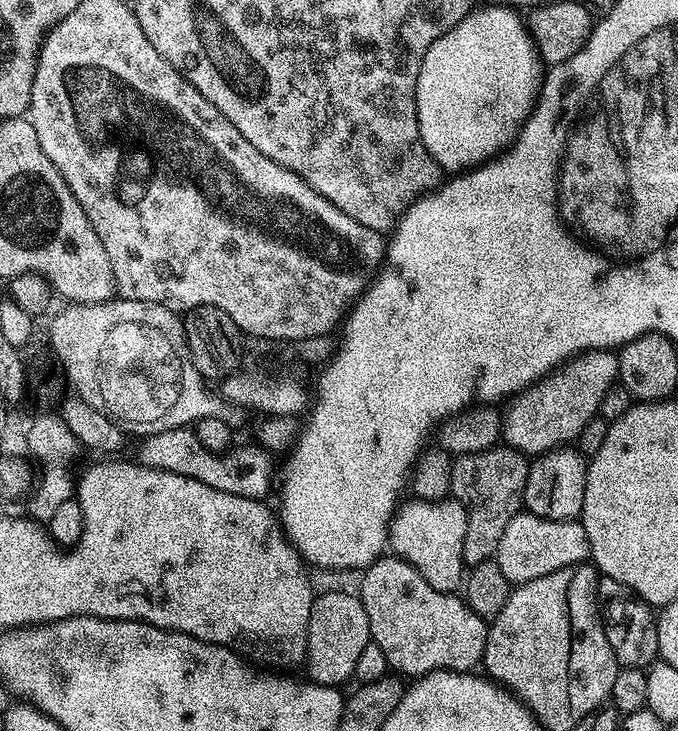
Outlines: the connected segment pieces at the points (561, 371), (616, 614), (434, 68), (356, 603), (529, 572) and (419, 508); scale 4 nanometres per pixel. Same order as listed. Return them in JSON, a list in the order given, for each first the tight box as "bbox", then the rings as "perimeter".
[{"bbox":[502,350,620,458],"perimeter":[[[597,350],[572,357],[567,364],[560,365],[557,371],[544,377],[537,384],[531,384],[525,392],[521,392],[507,405],[508,413],[505,411],[502,416],[503,443],[509,448],[517,448],[529,458],[535,458],[544,452],[553,452],[555,448],[561,446],[571,445],[582,434],[586,422],[597,419],[602,398],[606,398],[606,390],[610,390],[617,383],[619,374],[620,358],[615,351]]]},{"bbox":[596,575,658,668],"perimeter":[[[601,575],[596,581],[598,611],[604,625],[606,642],[610,642],[610,650],[614,650],[614,658],[620,668],[644,668],[657,659],[658,630],[656,629],[657,613],[653,605],[640,599],[622,582],[614,582],[614,578]]]},{"bbox":[416,6,542,174],"perimeter":[[[499,6],[479,8],[469,12],[458,26],[454,26],[454,30],[442,34],[442,38],[426,50],[426,58],[422,58],[422,70],[418,74],[416,109],[422,142],[441,169],[448,171],[449,168],[452,174],[482,164],[511,145],[536,105],[542,83],[542,61],[521,13]]]},{"bbox":[307,592,372,688],"perimeter":[[[324,592],[315,597],[310,610],[308,631],[307,679],[314,684],[325,684],[331,688],[344,686],[356,675],[358,658],[362,650],[372,643],[370,618],[366,618],[366,606],[362,606],[359,595],[352,592]]]},{"bbox":[495,510,591,586],"perimeter":[[[522,510],[510,518],[510,526],[502,533],[502,542],[498,542],[495,559],[506,574],[509,585],[519,586],[534,578],[554,574],[554,570],[583,564],[591,557],[590,542],[586,530],[579,519],[547,520],[538,518],[533,512]]]},{"bbox":[388,498,466,593],"perimeter":[[[454,498],[438,501],[405,499],[392,517],[388,539],[391,551],[414,566],[414,570],[434,586],[434,590],[455,593],[461,587],[466,576],[462,558],[462,542],[466,542],[466,510],[462,502]]]}]

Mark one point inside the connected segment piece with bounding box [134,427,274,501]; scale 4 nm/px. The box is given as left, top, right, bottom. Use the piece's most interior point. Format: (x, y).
(247, 472)

